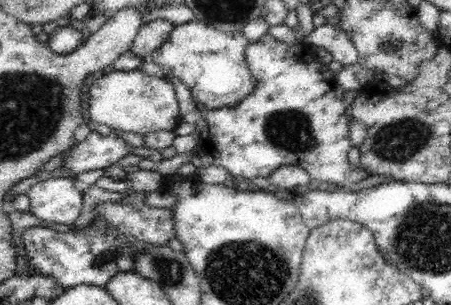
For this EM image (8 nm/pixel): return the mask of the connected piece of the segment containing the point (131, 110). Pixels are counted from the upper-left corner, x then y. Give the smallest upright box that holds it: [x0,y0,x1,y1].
[87,69,183,135]

